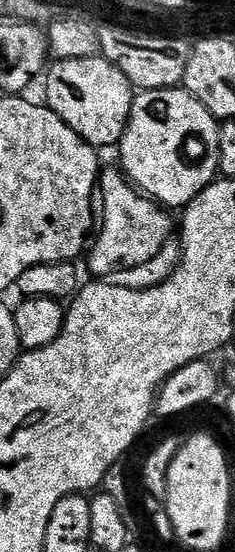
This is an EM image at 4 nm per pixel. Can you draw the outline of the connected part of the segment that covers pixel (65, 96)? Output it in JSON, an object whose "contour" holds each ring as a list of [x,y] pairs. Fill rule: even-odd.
{"contour":[[[103,55],[66,59],[56,61],[47,70],[47,77],[48,82],[44,85],[44,93],[48,96],[46,104],[58,115],[58,119],[62,119],[62,123],[66,123],[97,151],[103,151],[107,145],[119,146],[132,116],[134,87],[118,66],[110,64]]]}

